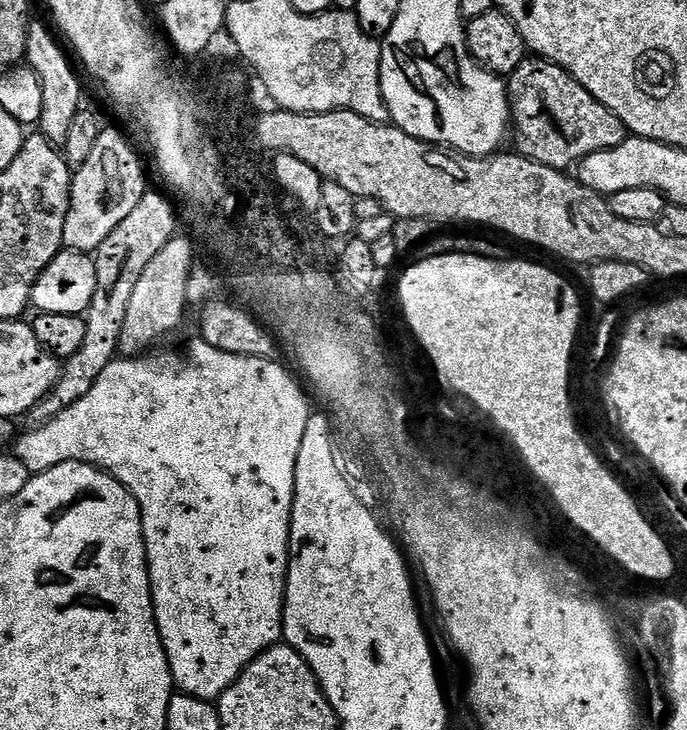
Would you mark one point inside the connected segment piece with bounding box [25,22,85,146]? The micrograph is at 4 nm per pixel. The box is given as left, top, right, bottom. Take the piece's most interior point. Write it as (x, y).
(62, 95)

